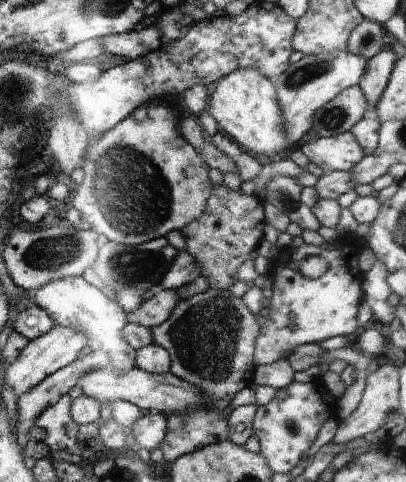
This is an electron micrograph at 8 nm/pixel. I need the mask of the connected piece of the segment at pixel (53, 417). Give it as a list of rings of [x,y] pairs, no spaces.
[[[65,394],[56,404],[48,407],[38,419],[34,420],[34,426],[40,427],[46,432],[43,443],[53,455],[60,451],[78,455],[79,445],[77,441],[79,426],[71,415],[71,407],[75,398],[74,394]]]

